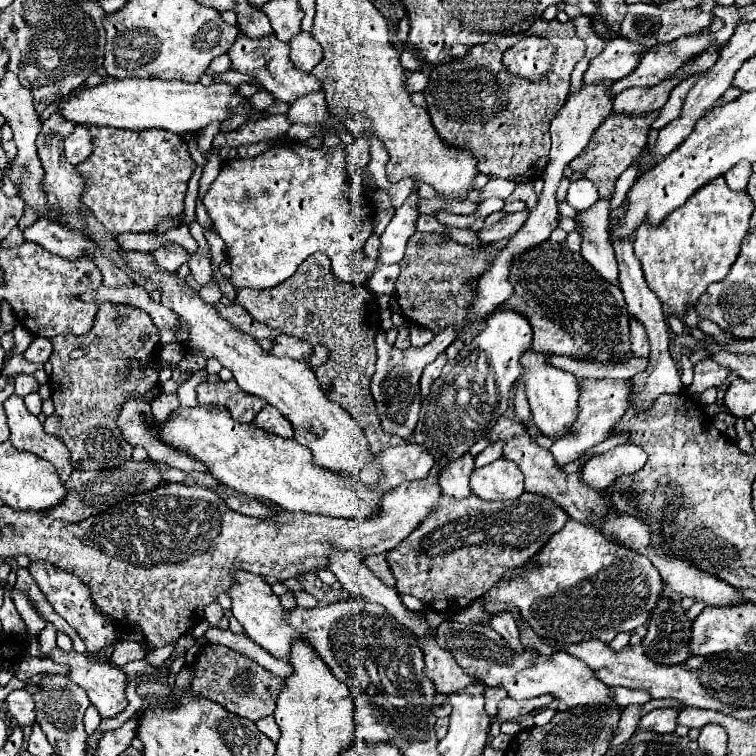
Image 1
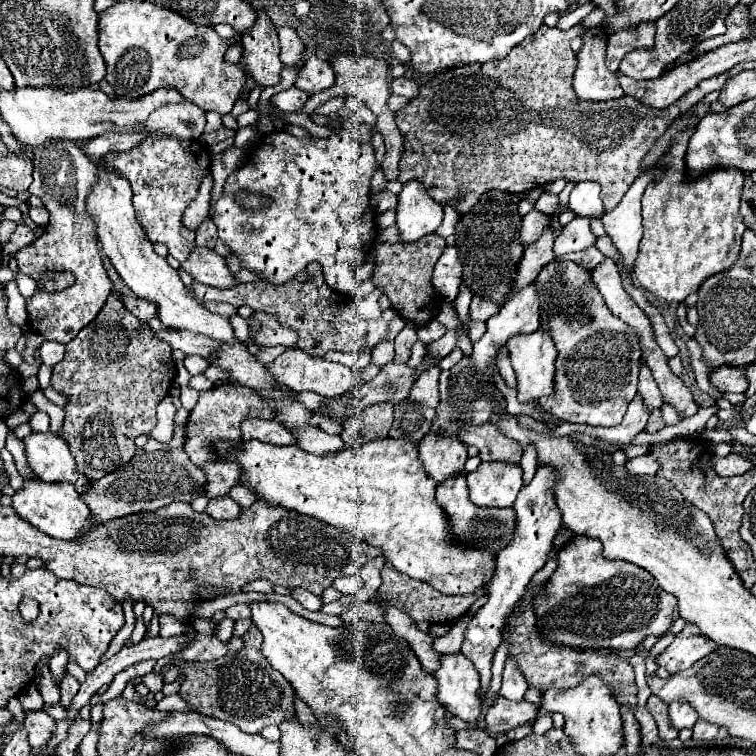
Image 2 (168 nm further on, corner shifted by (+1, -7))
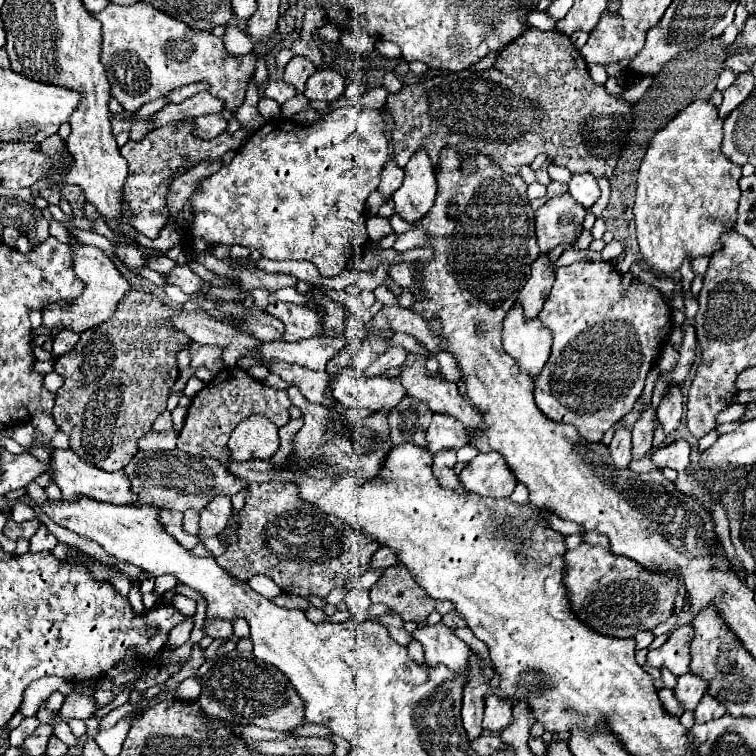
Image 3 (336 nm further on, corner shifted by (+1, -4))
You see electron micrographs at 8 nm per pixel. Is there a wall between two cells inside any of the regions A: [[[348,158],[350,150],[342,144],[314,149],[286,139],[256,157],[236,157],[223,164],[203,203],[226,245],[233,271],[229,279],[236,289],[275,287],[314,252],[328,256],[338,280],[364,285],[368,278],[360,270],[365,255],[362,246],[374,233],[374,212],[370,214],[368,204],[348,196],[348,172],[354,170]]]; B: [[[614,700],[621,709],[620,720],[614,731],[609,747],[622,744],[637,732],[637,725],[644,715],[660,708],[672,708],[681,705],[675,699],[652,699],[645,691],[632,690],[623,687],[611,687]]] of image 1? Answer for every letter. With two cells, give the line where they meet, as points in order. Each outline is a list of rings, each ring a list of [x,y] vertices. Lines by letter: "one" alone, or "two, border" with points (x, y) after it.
A: one
B: two, border (653, 699), (649, 699), (643, 704), (630, 704), (620, 708)

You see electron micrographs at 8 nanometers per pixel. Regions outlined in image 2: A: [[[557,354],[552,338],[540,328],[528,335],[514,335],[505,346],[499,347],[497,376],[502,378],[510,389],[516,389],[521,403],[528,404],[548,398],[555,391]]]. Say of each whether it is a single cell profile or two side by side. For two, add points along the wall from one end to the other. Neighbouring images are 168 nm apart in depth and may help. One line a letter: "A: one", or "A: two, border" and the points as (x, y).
A: two, border (506, 345), (508, 358), (515, 375), (516, 388)

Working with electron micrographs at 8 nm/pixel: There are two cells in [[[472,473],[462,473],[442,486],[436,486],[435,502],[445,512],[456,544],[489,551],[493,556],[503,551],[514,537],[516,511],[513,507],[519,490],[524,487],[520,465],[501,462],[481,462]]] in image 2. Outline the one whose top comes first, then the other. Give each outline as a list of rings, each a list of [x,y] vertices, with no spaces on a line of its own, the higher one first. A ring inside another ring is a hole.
[[[481,462],[472,473],[466,474],[466,484],[470,501],[474,505],[487,508],[513,507],[519,490],[524,487],[523,470],[520,465],[501,462]]]
[[[465,473],[442,483],[442,486],[436,486],[435,502],[445,512],[450,535],[456,544],[488,550],[493,556],[497,556],[514,537],[517,524],[515,508],[487,508],[474,505],[469,498]]]

